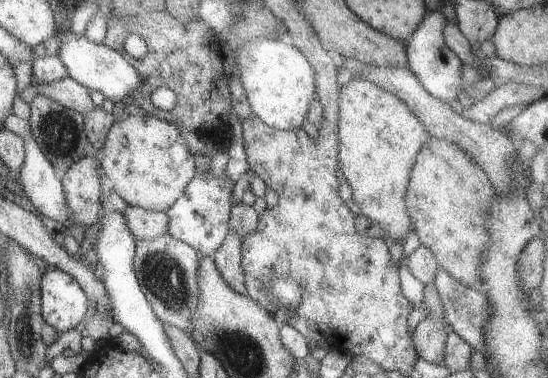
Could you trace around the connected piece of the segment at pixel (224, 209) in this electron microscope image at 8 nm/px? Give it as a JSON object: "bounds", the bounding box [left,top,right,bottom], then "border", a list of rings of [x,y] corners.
{"bounds":[165,169,235,257],"border":[[[211,169],[196,174],[186,186],[182,196],[165,212],[169,217],[168,233],[173,238],[192,246],[194,251],[200,252],[203,257],[212,256],[222,246],[231,230],[229,221],[235,183],[226,174],[214,176]]]}

